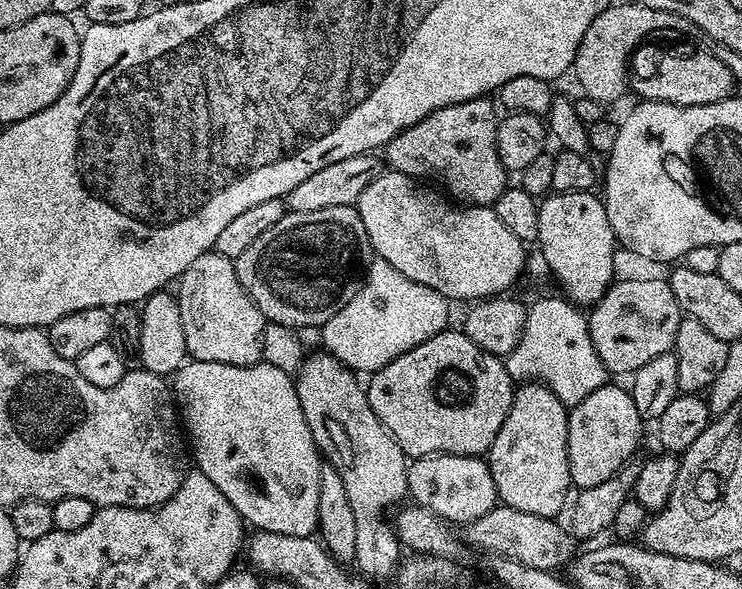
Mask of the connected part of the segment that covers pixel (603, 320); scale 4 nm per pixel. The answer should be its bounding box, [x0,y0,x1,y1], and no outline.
[588,279,682,374]

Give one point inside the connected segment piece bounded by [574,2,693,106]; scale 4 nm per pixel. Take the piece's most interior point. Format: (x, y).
(609, 41)

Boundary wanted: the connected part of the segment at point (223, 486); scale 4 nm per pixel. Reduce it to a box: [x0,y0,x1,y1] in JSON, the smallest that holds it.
[174,362,322,536]

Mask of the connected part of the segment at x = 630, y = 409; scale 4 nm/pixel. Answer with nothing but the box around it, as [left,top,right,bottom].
[568,382,646,490]

